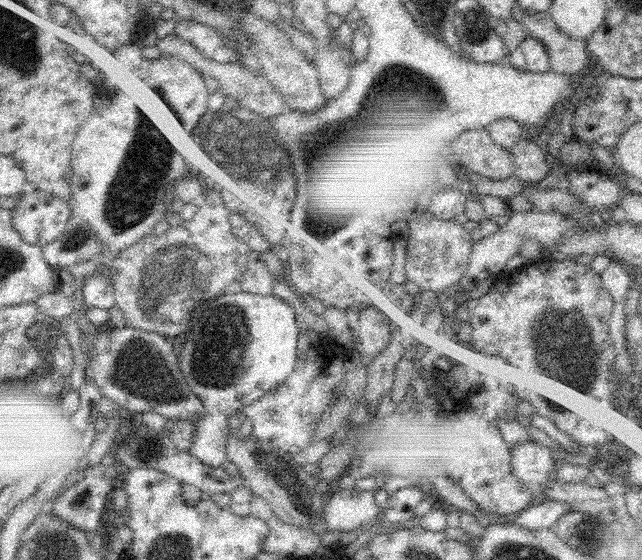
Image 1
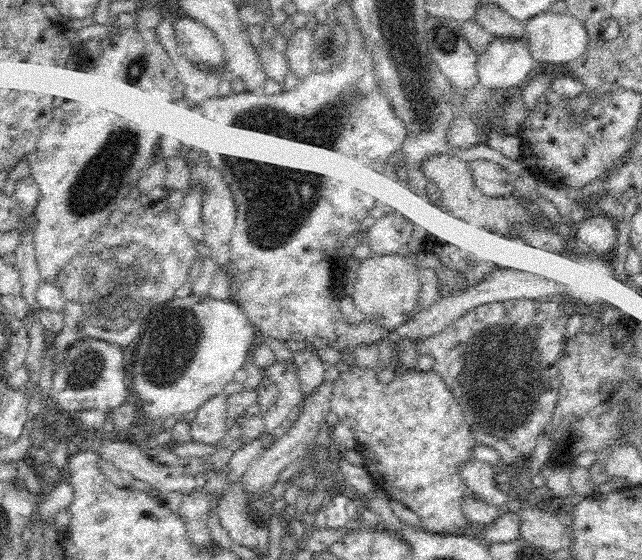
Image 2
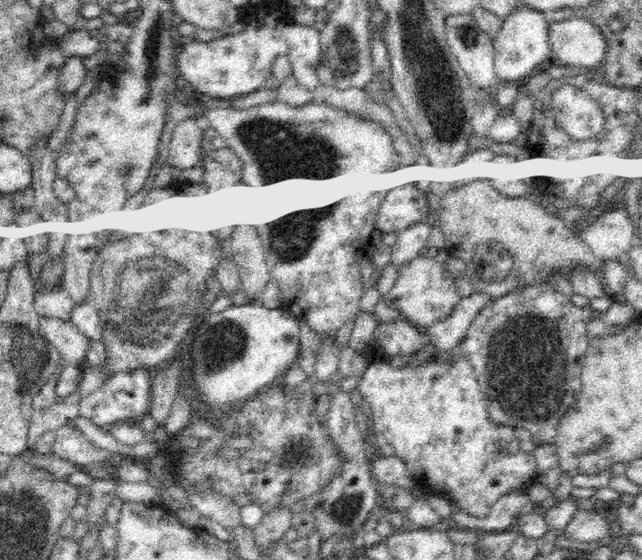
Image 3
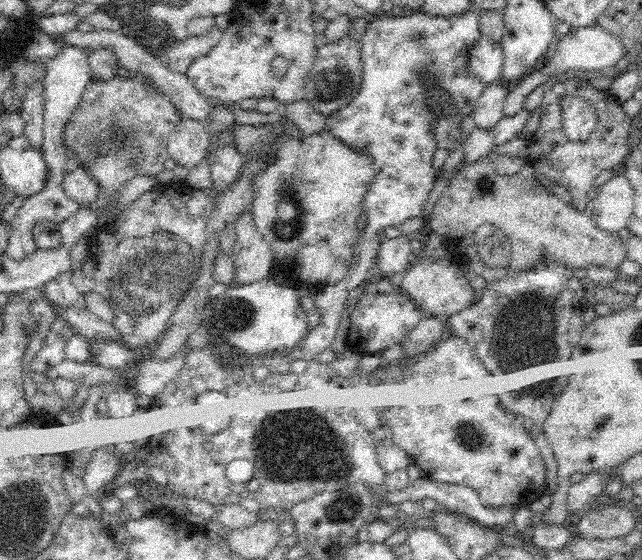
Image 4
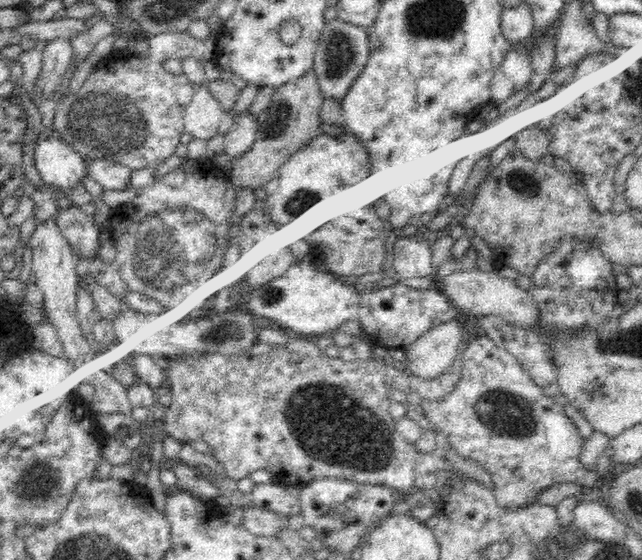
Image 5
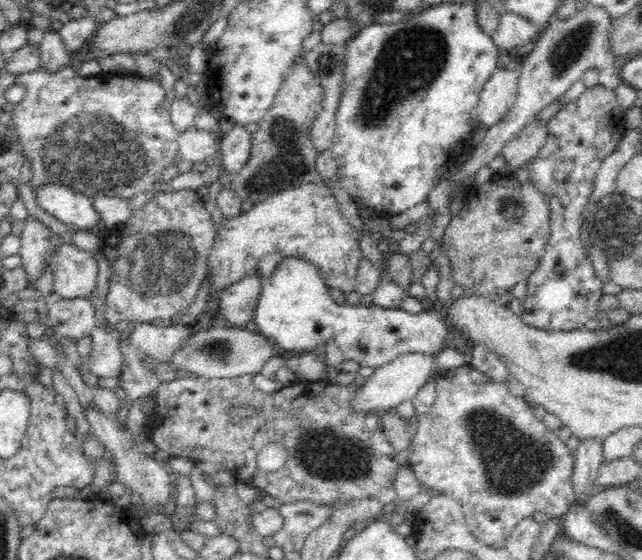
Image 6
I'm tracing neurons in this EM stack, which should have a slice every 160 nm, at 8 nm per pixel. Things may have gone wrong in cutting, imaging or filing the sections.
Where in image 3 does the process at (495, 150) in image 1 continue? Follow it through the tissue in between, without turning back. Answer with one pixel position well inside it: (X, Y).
(475, 213)

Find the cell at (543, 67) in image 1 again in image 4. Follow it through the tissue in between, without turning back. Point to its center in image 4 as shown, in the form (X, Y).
(529, 36)

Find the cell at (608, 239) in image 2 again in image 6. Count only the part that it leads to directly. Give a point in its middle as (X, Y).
(635, 181)

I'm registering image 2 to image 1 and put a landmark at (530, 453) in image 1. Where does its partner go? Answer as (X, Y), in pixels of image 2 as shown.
(467, 473)

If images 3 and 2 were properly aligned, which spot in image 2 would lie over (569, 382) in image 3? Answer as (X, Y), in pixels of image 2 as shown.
(544, 376)

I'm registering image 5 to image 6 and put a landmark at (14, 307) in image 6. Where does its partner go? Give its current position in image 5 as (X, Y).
(31, 283)

